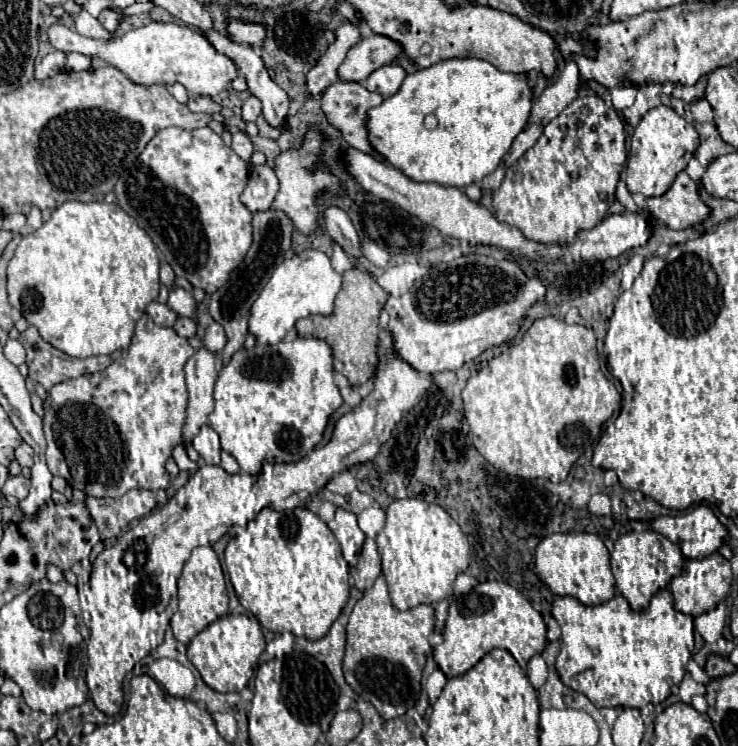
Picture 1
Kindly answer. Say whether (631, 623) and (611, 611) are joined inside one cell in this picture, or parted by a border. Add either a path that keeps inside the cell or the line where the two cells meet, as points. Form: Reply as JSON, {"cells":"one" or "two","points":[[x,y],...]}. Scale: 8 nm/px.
{"cells":"one","points":[[620,617]]}

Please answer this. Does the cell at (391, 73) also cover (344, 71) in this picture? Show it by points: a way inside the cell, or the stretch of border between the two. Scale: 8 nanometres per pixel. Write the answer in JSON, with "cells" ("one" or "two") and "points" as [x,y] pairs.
{"cells":"two","points":[[364,82],[374,70],[386,64],[397,62]]}

